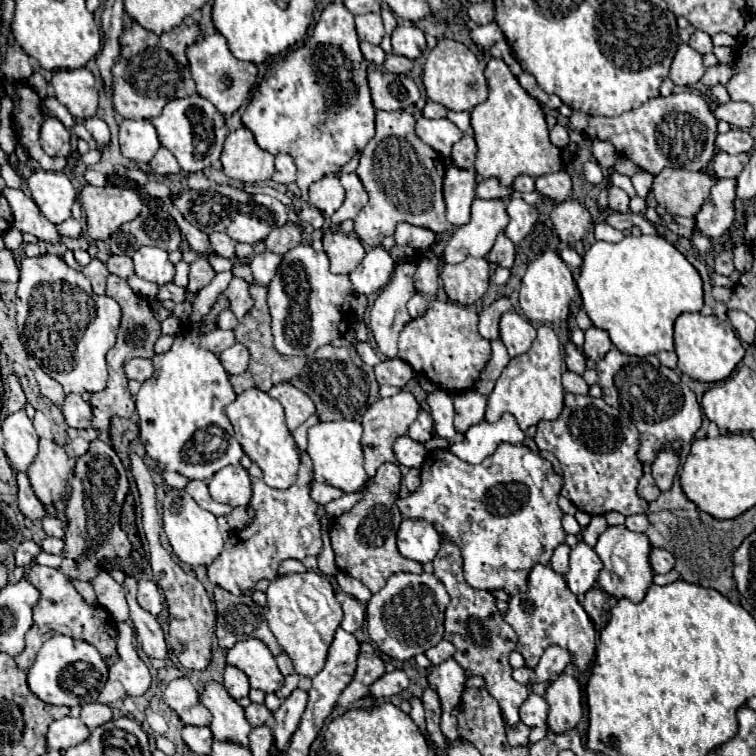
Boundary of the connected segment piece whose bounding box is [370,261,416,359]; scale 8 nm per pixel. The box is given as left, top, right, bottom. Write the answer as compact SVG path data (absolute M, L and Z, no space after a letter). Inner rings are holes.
M414 261L396 265L390 283L382 289L370 311L370 329L374 333L378 349L390 359L396 357L398 335L410 321L406 303L416 293L412 283L414 273L416 273Z

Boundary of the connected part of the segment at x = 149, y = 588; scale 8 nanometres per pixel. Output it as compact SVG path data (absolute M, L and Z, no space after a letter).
M140 579L138 581L138 603L148 613L158 615L162 611L162 591L160 591L160 587L150 579Z

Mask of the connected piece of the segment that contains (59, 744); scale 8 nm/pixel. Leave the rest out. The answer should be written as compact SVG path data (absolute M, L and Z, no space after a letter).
M62 717L58 721L54 721L48 727L48 747L56 749L56 751L66 751L82 741L86 741L90 735L90 729L74 717Z

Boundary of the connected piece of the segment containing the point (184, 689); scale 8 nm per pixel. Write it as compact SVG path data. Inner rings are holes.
M188 677L174 679L164 689L164 701L186 725L208 725L208 719L212 719L208 709L200 703L200 695Z

